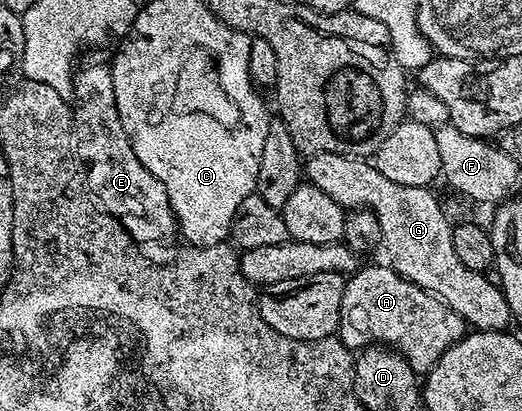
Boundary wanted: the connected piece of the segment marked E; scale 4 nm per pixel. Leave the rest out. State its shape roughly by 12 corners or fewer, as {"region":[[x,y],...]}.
{"region":[[110,66],[71,81],[86,190],[136,244],[176,238],[165,185],[137,161]]}

